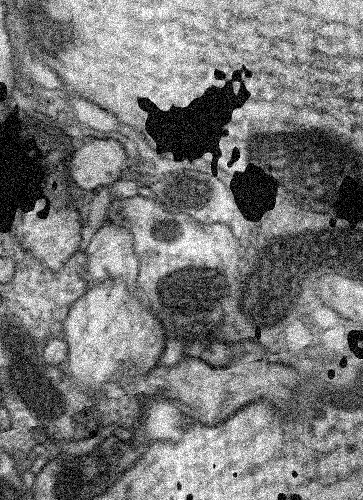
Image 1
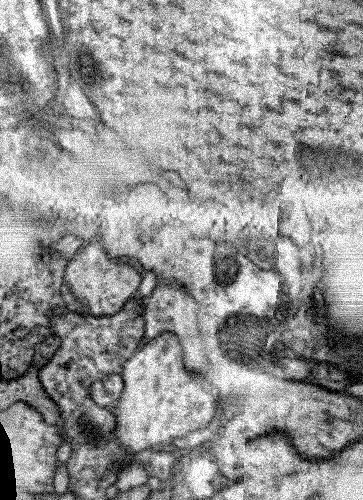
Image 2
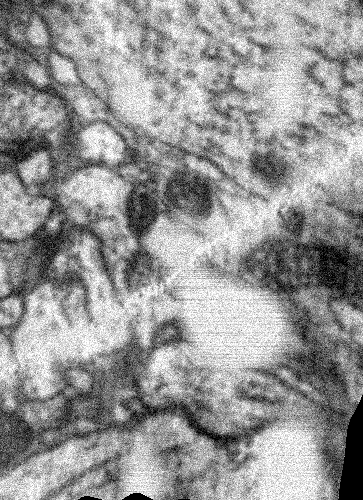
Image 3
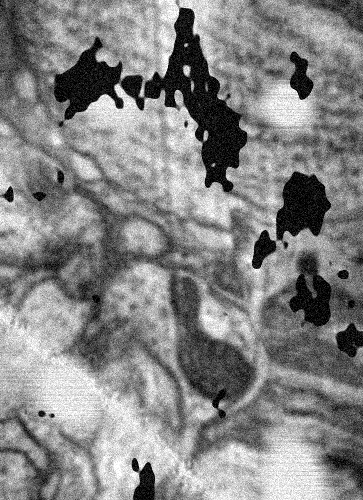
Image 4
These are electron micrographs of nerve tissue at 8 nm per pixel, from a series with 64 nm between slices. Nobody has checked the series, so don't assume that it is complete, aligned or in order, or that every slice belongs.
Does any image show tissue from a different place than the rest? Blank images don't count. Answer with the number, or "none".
none

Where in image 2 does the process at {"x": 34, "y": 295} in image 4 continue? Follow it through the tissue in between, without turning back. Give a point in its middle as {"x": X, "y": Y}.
{"x": 105, "y": 286}

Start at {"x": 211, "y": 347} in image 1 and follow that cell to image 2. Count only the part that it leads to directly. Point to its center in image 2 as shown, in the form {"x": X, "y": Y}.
{"x": 296, "y": 370}

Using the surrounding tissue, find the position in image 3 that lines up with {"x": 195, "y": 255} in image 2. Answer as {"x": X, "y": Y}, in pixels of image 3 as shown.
{"x": 113, "y": 195}

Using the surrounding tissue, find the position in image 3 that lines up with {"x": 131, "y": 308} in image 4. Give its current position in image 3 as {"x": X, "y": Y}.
{"x": 84, "y": 215}

